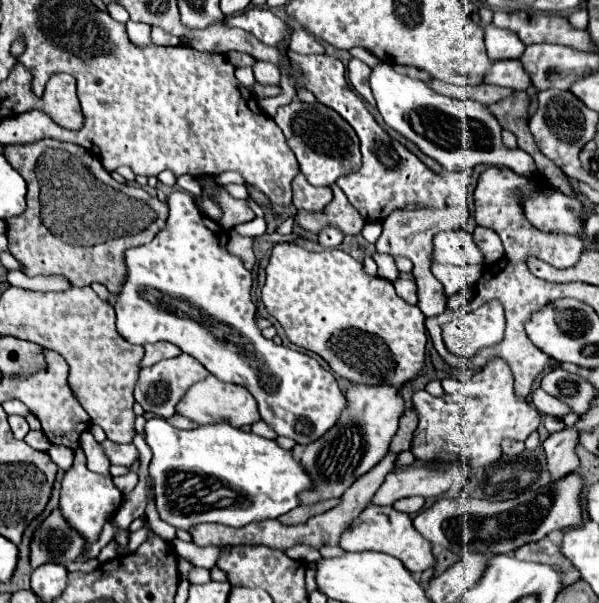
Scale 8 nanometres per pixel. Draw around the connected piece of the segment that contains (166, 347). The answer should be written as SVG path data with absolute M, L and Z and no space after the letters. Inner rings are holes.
M155 342L155 344L145 344L145 356L143 356L143 364L139 364L141 368L145 366L151 366L151 364L157 364L165 358L175 358L179 356L179 348L175 348L173 344L169 342Z

